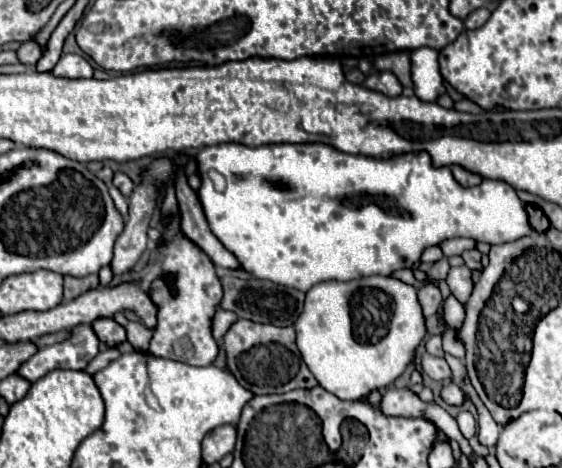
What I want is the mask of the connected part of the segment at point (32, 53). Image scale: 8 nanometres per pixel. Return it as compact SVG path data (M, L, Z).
M28 41L28 43L20 45L20 49L16 51L16 55L18 55L18 61L20 61L20 63L24 63L24 65L28 65L28 67L34 67L36 61L42 57L42 51L44 51L44 49L40 49L34 41Z

